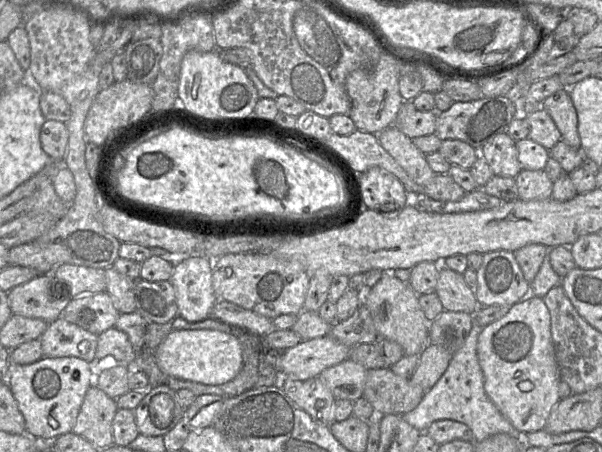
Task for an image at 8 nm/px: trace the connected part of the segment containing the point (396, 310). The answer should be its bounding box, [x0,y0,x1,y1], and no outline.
[362,270,429,356]

